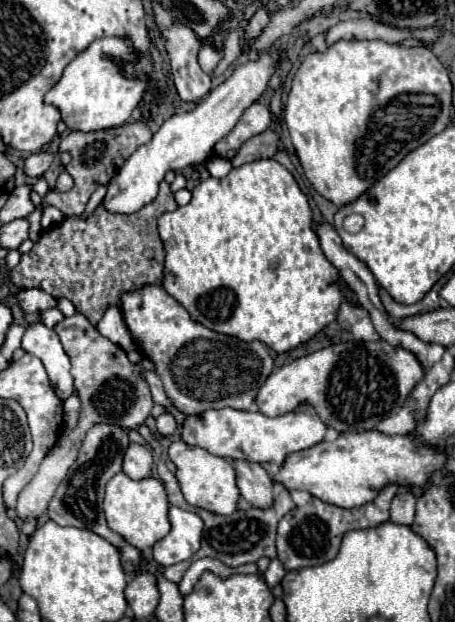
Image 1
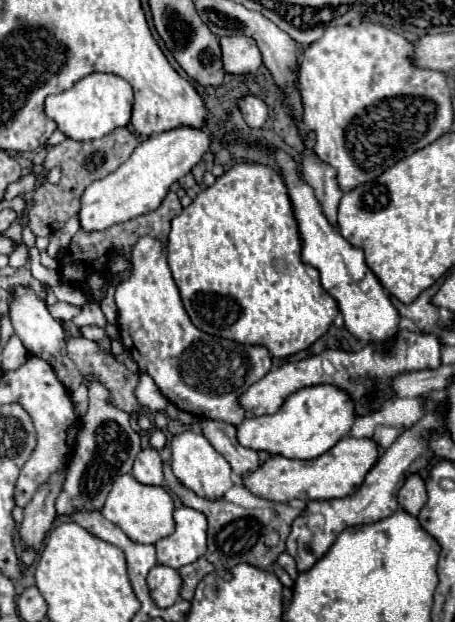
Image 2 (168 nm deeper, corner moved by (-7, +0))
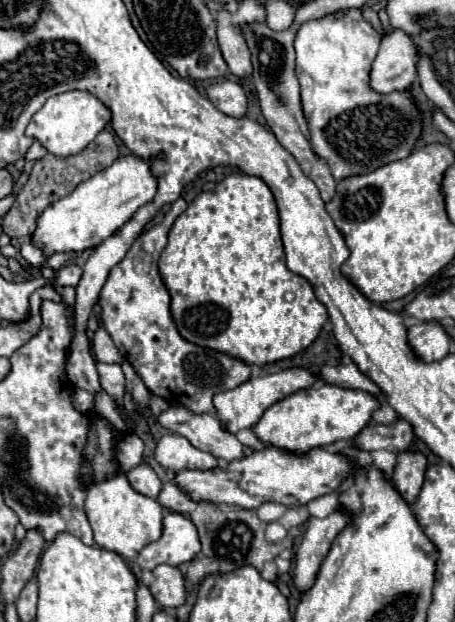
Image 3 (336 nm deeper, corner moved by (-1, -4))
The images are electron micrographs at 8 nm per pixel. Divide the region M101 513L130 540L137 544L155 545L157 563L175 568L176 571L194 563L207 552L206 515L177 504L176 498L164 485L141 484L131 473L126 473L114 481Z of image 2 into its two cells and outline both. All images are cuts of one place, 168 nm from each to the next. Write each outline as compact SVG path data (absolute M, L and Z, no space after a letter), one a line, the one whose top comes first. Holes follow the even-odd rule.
M126 473L114 481L101 513L106 520L120 528L130 540L137 544L156 545L158 540L167 538L175 531L173 512L176 504L176 498L164 485L141 484L131 473Z
M176 504L173 512L175 531L156 542L157 563L178 571L207 552L206 515L194 508Z

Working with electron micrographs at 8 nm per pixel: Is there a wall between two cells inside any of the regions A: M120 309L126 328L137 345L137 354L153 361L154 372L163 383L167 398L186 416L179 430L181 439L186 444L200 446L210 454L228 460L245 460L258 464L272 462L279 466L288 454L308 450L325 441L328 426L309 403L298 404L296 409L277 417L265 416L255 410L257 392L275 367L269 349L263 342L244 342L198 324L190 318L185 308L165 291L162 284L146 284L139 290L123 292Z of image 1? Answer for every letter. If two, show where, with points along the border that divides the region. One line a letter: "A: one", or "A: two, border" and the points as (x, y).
A: two, border (254, 410), (242, 410), (234, 407), (211, 408), (186, 416)

